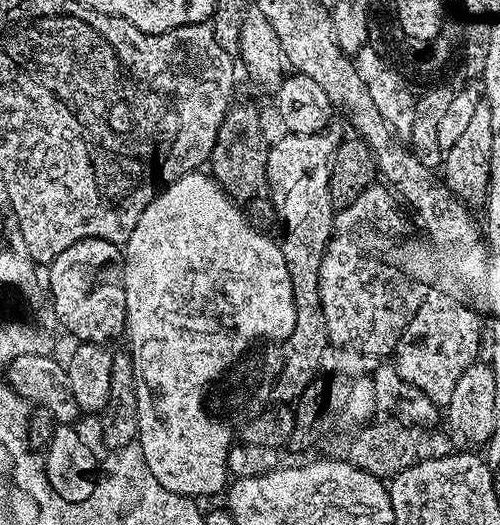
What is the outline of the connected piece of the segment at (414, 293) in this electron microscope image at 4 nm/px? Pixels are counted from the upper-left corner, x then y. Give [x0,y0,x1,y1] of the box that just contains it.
[319,183,439,359]

